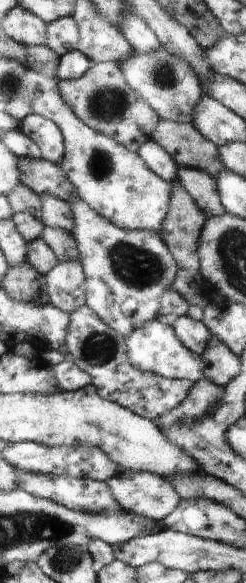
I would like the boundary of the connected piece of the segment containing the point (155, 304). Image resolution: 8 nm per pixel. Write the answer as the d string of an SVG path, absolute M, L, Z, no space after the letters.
M77 195L71 202L74 216L76 216L76 228L74 236L82 252L82 262L87 274L88 294L87 302L113 329L122 336L130 338L138 328L144 328L146 324L154 322L160 316L163 308L162 295L170 290L179 272L172 250L166 245L163 235L150 230L128 230L116 226L111 220L104 218L96 212L88 201Z

